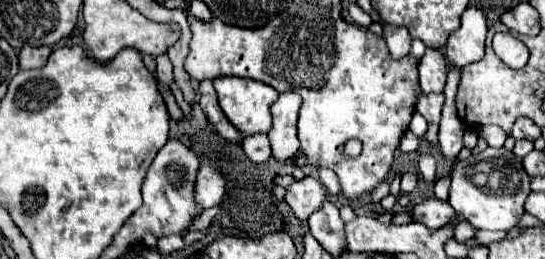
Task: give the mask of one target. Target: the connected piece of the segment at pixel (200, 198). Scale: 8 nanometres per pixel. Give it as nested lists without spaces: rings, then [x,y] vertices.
[[[201,165],[197,173],[197,185],[195,185],[195,201],[201,211],[209,207],[217,207],[221,203],[225,191],[225,179],[223,175],[211,167],[211,165]]]

